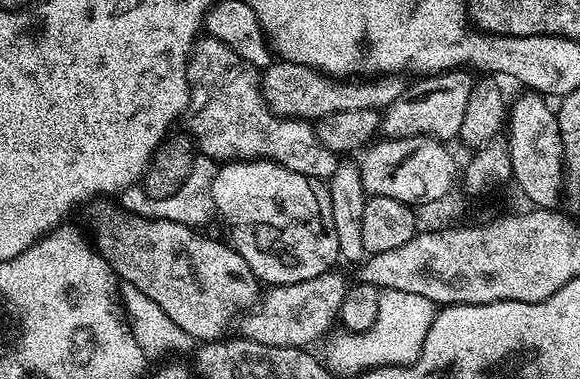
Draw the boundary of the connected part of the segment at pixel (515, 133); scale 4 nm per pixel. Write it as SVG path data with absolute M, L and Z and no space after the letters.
M523 91L515 102L510 102L505 122L505 148L511 160L513 185L532 201L532 206L554 210L555 203L561 199L563 147L556 110L547 104L546 96L530 91Z

